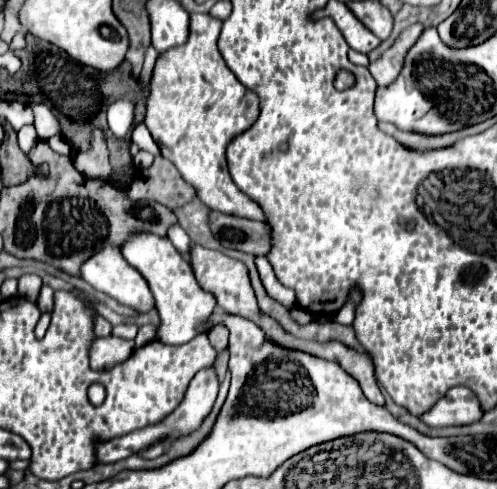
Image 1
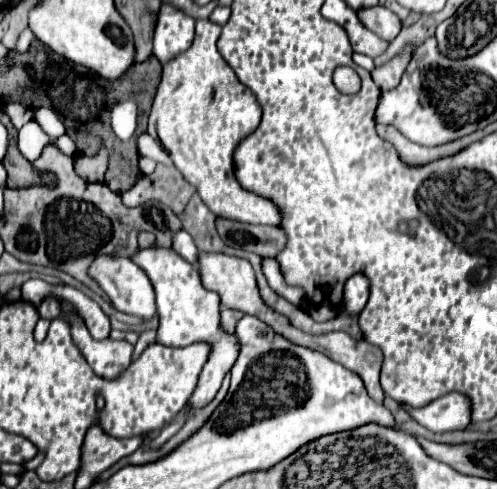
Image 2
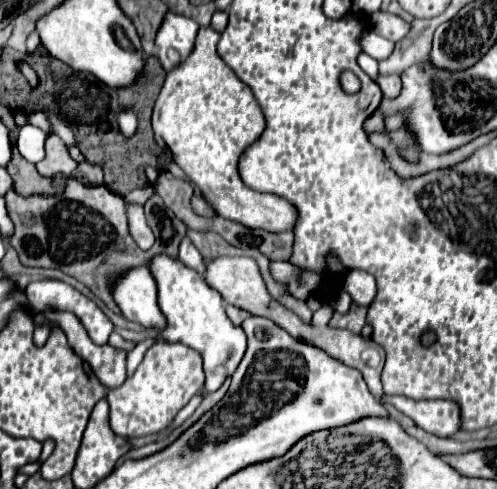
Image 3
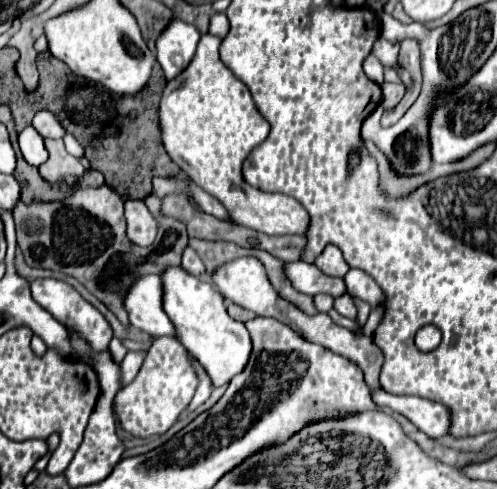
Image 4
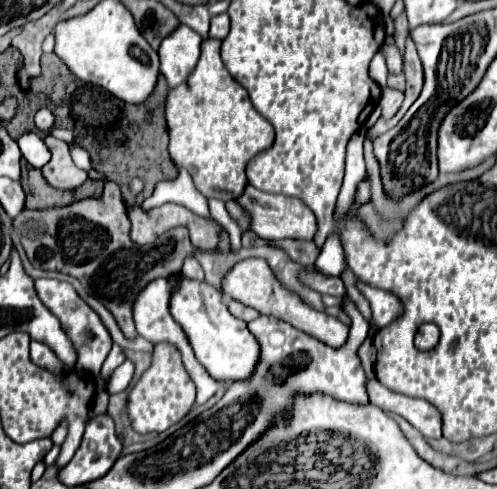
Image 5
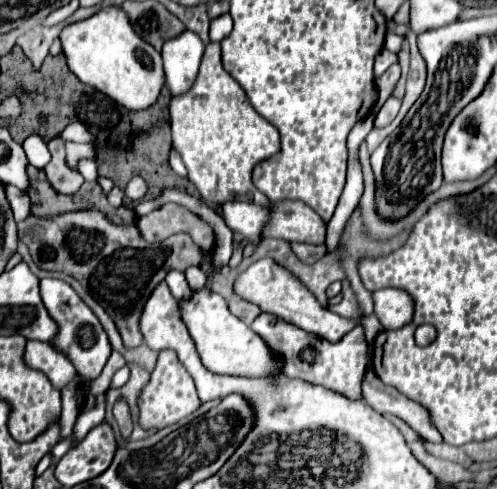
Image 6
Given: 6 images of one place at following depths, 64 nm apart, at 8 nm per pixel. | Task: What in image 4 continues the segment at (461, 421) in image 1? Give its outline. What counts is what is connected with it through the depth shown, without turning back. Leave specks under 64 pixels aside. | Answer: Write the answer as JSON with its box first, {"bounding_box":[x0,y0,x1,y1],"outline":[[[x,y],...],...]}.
{"bounding_box":[372,388,450,438],"outline":[[[384,388],[374,390],[372,400],[380,408],[388,406],[394,412],[400,412],[430,438],[440,438],[448,432],[450,412],[438,402],[430,402],[418,396],[394,396],[394,394],[388,394]]]}

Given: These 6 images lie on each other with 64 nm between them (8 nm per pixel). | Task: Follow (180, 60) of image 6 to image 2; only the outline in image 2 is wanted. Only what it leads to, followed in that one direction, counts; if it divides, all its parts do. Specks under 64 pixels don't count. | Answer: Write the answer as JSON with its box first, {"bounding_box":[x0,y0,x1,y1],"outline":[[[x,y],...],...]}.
{"bounding_box":[154,4,194,64],"outline":[[[162,4],[156,32],[154,32],[154,56],[166,64],[180,52],[188,50],[194,40],[194,20],[172,6]]]}

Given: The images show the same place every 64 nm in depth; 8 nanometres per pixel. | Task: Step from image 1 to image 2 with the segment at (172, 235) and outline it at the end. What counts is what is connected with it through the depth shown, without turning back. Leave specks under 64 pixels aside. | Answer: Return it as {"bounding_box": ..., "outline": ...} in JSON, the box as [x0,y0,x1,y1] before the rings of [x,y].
{"bounding_box":[174,232,198,264],"outline":[[[178,232],[176,236],[174,236],[174,252],[178,252],[186,262],[190,262],[190,264],[198,264],[198,248],[194,246],[194,240],[192,240],[192,236],[188,234],[188,232]]]}

